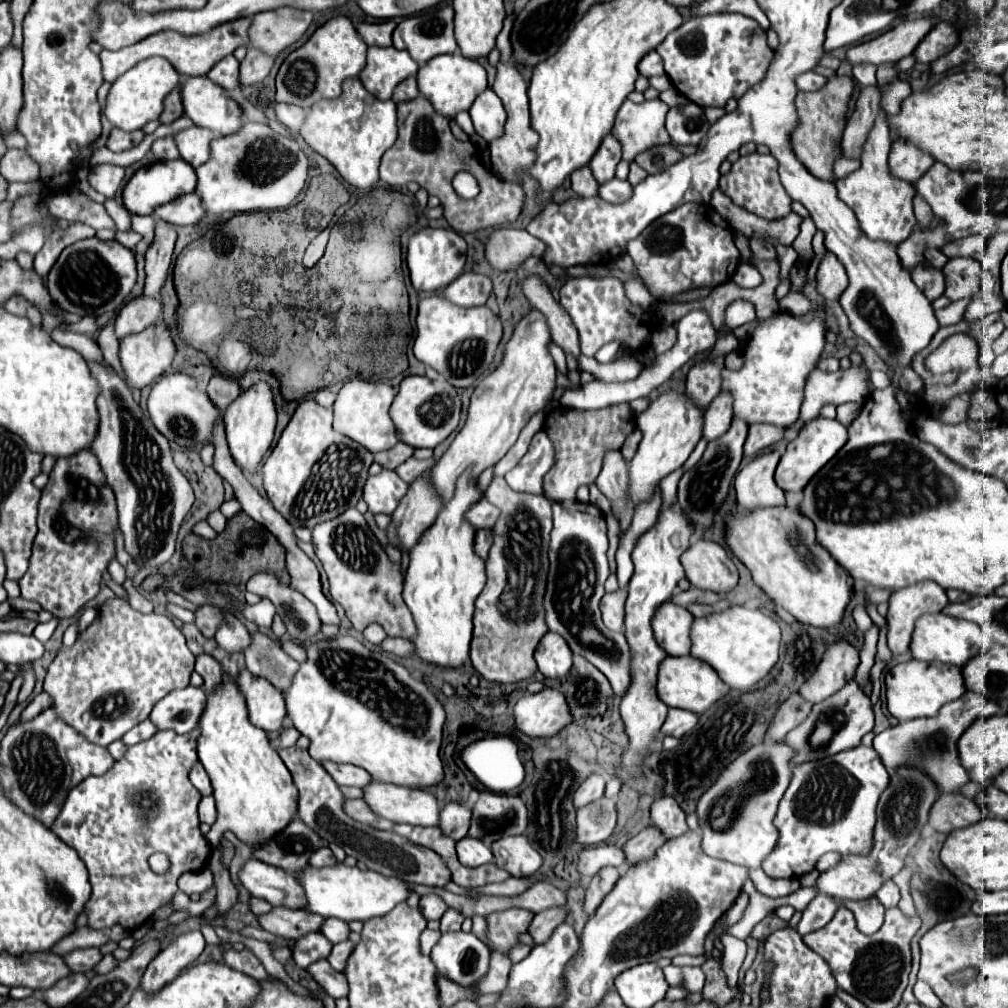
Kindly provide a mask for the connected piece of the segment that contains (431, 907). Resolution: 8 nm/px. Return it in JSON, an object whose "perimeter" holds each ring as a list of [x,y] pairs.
{"perimeter":[[[423,895],[419,901],[419,911],[421,915],[431,921],[431,919],[441,919],[441,915],[447,911],[447,905],[441,897],[437,895]]]}

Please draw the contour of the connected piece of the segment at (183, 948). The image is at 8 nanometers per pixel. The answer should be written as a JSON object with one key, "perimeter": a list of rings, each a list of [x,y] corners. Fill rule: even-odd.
{"perimeter":[[[189,931],[173,939],[173,943],[163,949],[147,967],[139,987],[145,993],[157,993],[169,985],[185,967],[189,967],[205,949],[205,939],[201,931]]]}

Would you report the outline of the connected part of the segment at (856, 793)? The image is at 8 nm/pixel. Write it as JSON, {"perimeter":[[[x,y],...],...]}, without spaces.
{"perimeter":[[[859,745],[821,761],[793,767],[793,779],[785,791],[773,819],[779,839],[765,857],[761,869],[773,879],[799,879],[815,869],[821,855],[839,851],[841,855],[863,855],[873,847],[873,827],[877,799],[889,785],[885,765],[873,747]]]}

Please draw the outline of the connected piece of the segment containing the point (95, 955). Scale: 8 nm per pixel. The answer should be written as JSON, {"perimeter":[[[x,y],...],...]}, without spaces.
{"perimeter":[[[91,947],[91,949],[75,949],[69,955],[65,955],[63,959],[65,959],[65,963],[69,965],[71,971],[87,973],[101,961],[101,951],[95,949],[95,947]]]}

